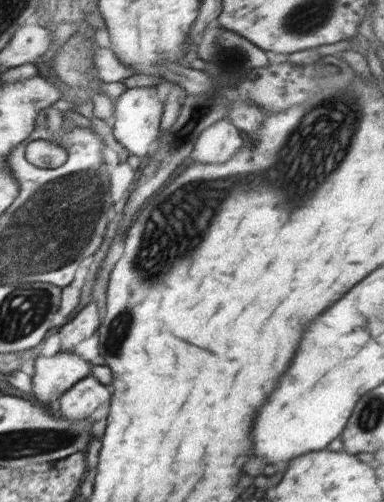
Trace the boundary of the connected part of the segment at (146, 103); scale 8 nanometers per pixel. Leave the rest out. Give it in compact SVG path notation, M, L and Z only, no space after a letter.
M153 84L150 86L128 88L115 99L114 116L110 124L113 127L115 140L121 143L130 155L137 155L142 159L150 153L154 143L160 137L163 106L163 96Z

